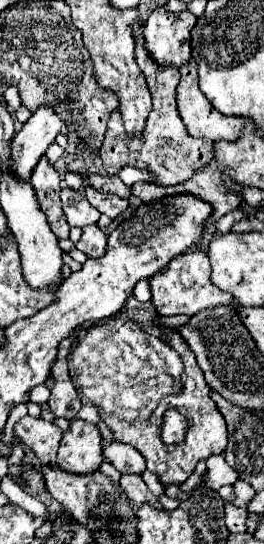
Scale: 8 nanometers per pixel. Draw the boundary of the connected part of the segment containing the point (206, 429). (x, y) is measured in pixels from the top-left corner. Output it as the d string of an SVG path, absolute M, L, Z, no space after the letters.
M168 329L168 343L172 343L172 347L176 347L176 351L180 351L180 359L184 359L184 387L180 387L180 395L176 395L176 399L172 399L172 409L178 409L180 415L184 415L188 421L188 433L184 437L184 443L178 443L176 447L168 447L164 441L146 441L146 435L148 435L146 427L134 427L132 423L124 423L124 419L116 419L116 415L100 415L102 421L116 435L116 441L128 443L144 455L148 471L158 475L162 485L182 483L194 471L194 467L200 459L206 459L212 453L222 453L226 449L226 441L228 441L224 417L216 409L216 403L210 399L210 387L192 355L188 343L184 343L184 339L180 339L180 333L176 329Z

